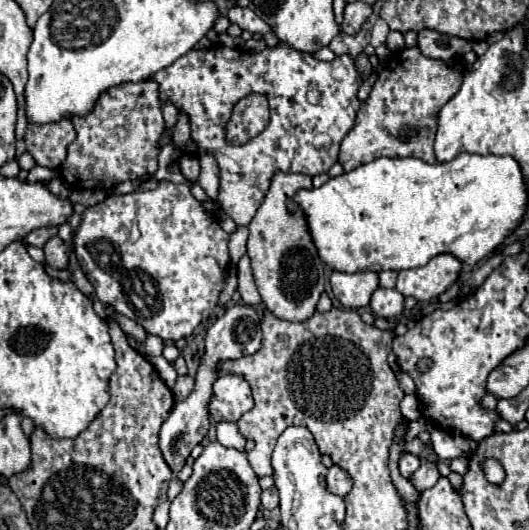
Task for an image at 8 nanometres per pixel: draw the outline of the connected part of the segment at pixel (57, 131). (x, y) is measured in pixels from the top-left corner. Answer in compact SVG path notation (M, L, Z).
M69 118L55 124L27 124L25 144L27 152L35 158L39 166L57 168L65 156L67 146L73 142L75 130Z

